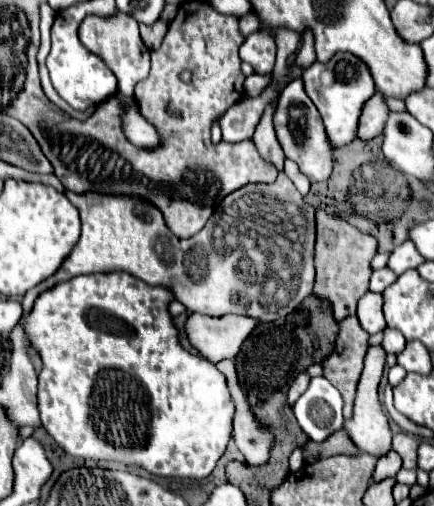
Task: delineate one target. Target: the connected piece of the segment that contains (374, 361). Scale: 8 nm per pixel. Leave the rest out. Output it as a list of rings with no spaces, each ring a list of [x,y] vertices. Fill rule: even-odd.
[[[381,345],[369,347],[369,351],[365,355],[365,367],[363,367],[363,373],[361,373],[359,383],[357,383],[353,417],[343,423],[343,429],[347,431],[347,435],[351,437],[355,447],[361,453],[369,453],[373,457],[383,457],[383,453],[391,451],[391,437],[393,437],[391,429],[389,429],[389,423],[387,423],[387,415],[385,415],[385,411],[379,403],[379,395],[377,395],[377,385],[381,381],[383,367],[385,367],[385,351],[381,349]]]

